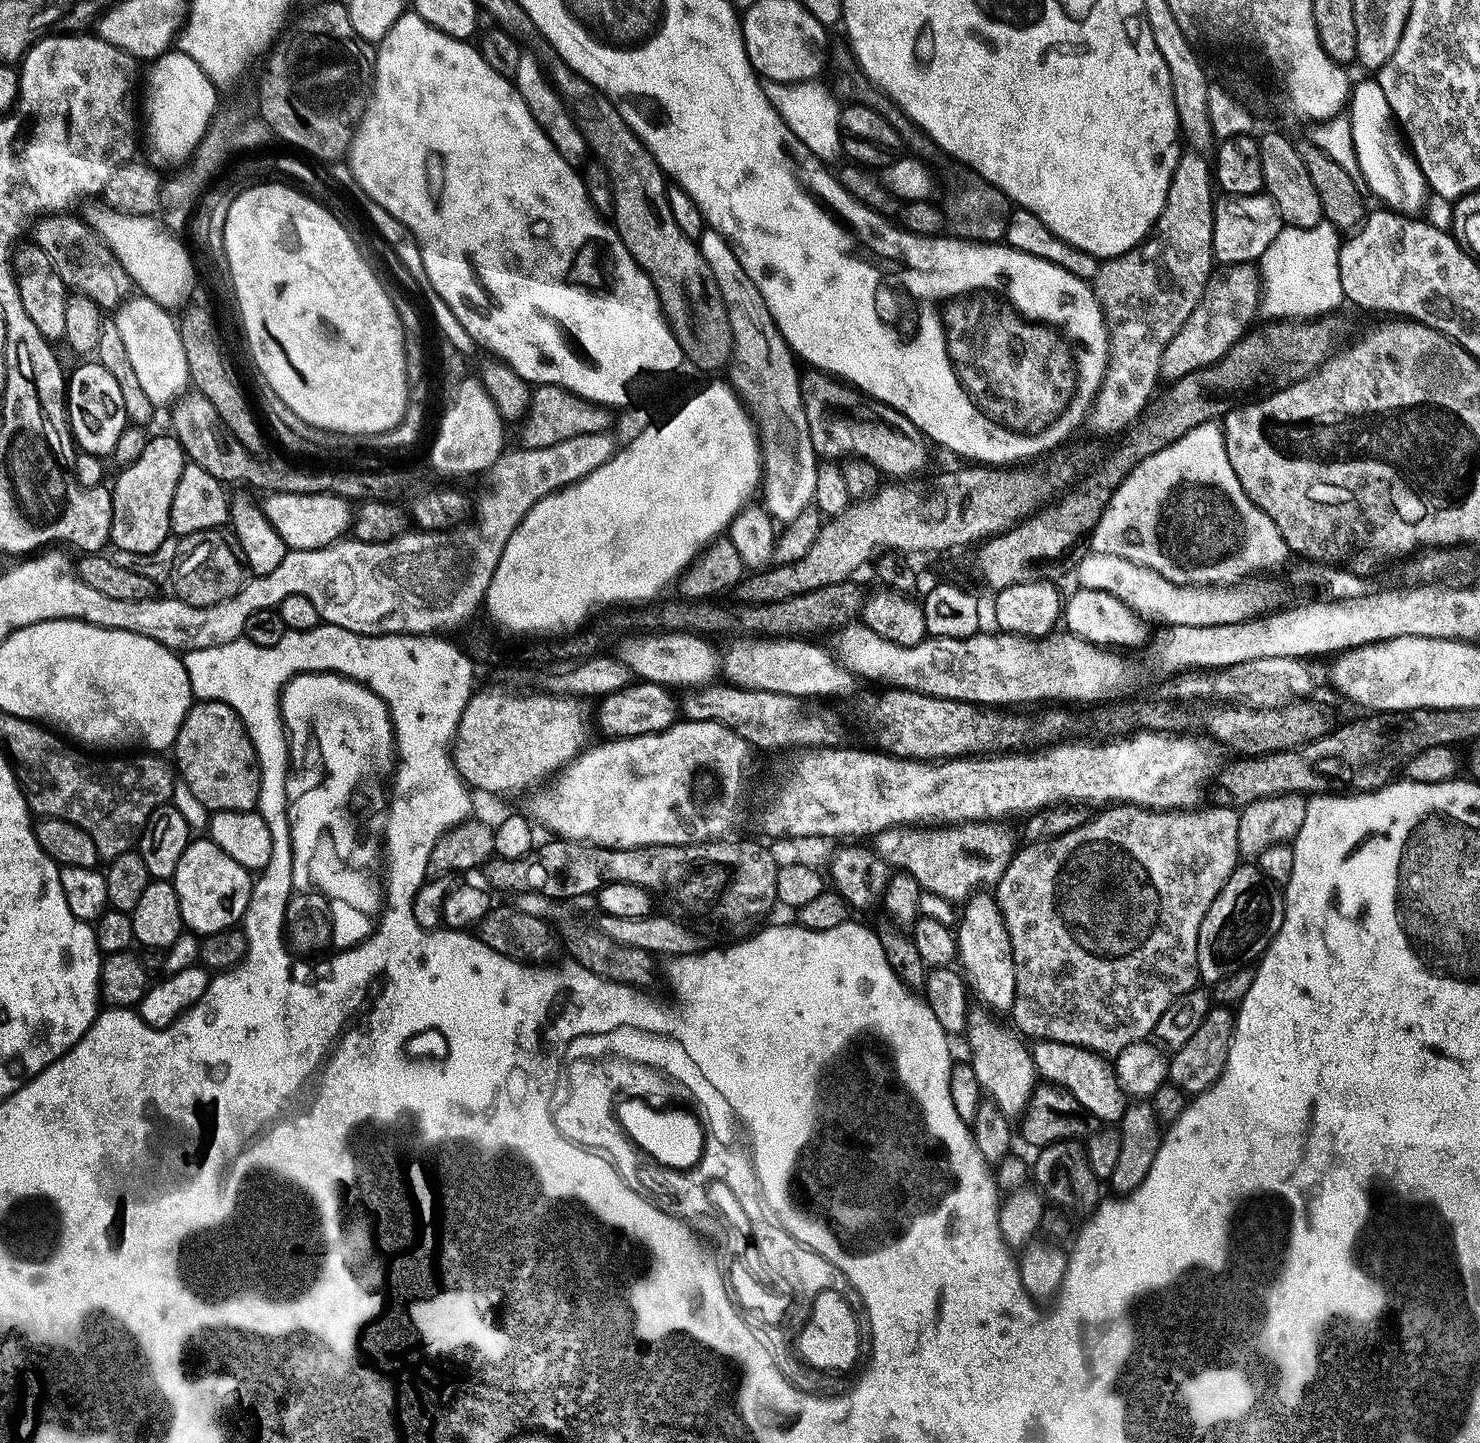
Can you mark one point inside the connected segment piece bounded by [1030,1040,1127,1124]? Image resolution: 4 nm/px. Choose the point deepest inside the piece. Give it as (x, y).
(1089, 1078)

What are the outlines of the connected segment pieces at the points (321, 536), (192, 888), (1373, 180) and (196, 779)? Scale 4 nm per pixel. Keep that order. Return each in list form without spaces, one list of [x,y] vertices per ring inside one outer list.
[[[273,493],[263,503],[264,513],[279,536],[286,542],[291,551],[328,548],[337,540],[343,539],[354,522],[354,510],[345,501],[345,497],[335,494],[322,495],[282,495]]]
[[[196,838],[189,844],[186,854],[182,854],[182,862],[178,862],[174,883],[178,902],[182,902],[185,929],[203,938],[233,931],[243,921],[250,906],[254,876],[238,866],[238,862],[211,838]]]
[[[1372,78],[1360,84],[1350,92],[1350,121],[1352,126],[1352,149],[1356,152],[1356,165],[1359,175],[1364,175],[1363,183],[1368,183],[1367,191],[1381,200],[1385,209],[1402,216],[1416,218],[1430,197],[1430,189],[1415,156],[1406,147],[1406,140],[1398,131],[1398,125],[1390,110],[1390,102],[1386,102],[1386,94],[1382,94],[1379,79]]]
[[[209,700],[193,703],[186,722],[182,722],[180,727],[174,755],[179,779],[186,786],[190,786],[194,798],[198,798],[198,802],[202,802],[202,806],[206,806],[209,813],[254,812],[259,809],[260,764],[256,761],[256,751],[242,718],[238,718],[238,714],[230,706]]]

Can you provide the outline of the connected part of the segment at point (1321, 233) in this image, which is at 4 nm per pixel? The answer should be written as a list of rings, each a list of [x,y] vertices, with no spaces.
[[[1324,221],[1310,230],[1283,227],[1258,264],[1262,283],[1261,313],[1269,319],[1319,319],[1345,303],[1342,290],[1339,229]]]

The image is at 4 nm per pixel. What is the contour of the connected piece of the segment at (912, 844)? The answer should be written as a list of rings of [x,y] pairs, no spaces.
[[[985,822],[982,824],[961,824],[959,826],[940,826],[929,830],[924,826],[909,826],[892,828],[889,832],[881,832],[874,840],[874,851],[893,869],[908,872],[920,883],[925,892],[933,892],[939,898],[944,898],[953,906],[963,905],[971,900],[981,890],[999,885],[1000,879],[1012,864],[1012,857],[1018,851],[1017,833],[1012,833],[1008,826],[1000,822]]]

